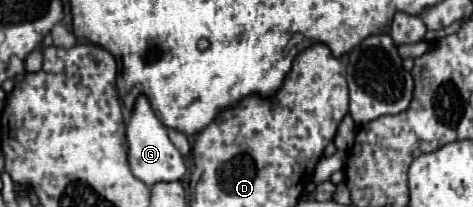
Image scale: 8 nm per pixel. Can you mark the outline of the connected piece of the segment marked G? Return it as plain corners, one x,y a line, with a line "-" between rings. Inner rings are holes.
140,95
136,99
136,105
130,113
130,121
126,125
126,141
128,141
130,169
132,169
134,177
138,177
142,183
146,183
148,187
154,187
156,183
162,183
162,181
182,181
182,177
186,173
184,159
182,159
180,151
168,139
166,127
158,121
158,117
154,115
154,111
144,95

